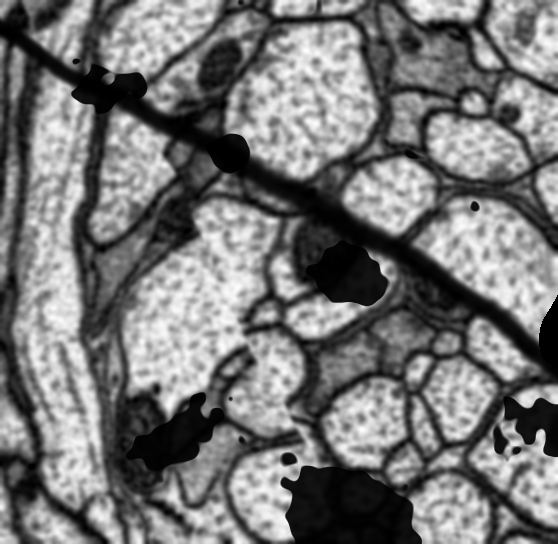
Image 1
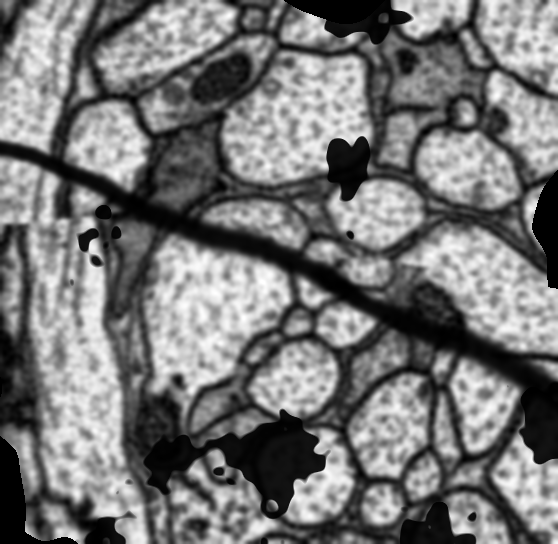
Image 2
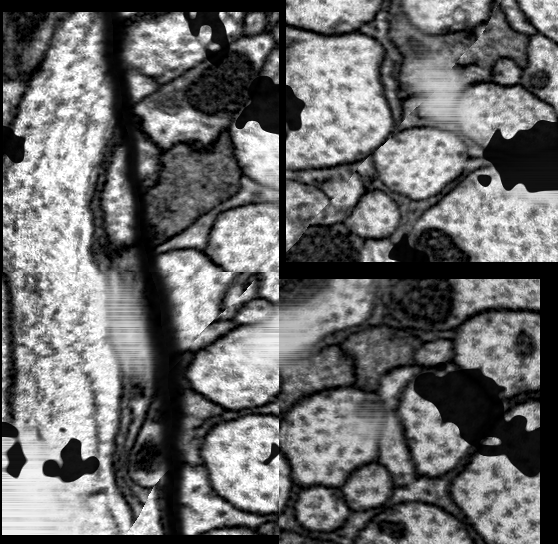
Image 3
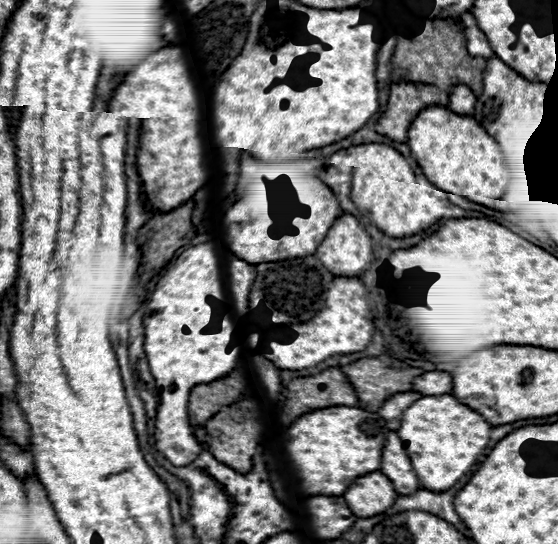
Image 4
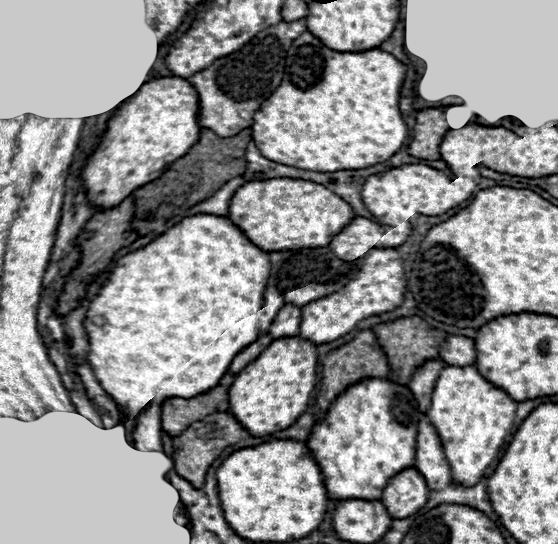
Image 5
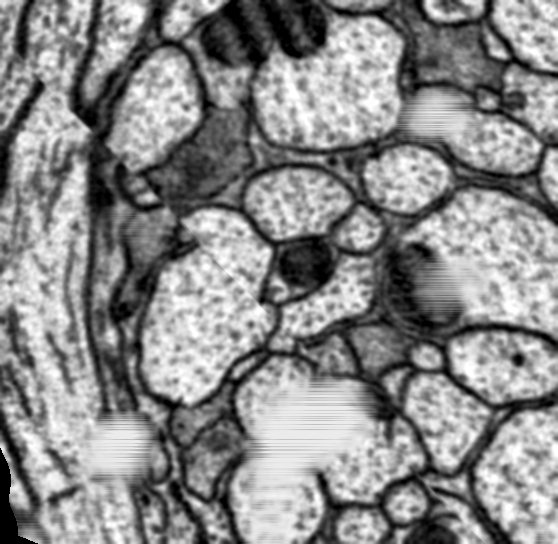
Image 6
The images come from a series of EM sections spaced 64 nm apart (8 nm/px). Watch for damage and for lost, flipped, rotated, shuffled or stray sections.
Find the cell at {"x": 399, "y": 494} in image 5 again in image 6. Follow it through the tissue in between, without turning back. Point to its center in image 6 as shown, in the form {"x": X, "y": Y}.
{"x": 408, "y": 504}

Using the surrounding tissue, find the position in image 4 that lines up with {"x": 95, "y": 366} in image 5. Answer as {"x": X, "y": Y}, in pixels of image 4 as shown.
{"x": 150, "y": 355}

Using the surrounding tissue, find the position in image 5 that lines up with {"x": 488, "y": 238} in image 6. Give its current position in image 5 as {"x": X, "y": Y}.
{"x": 515, "y": 237}

